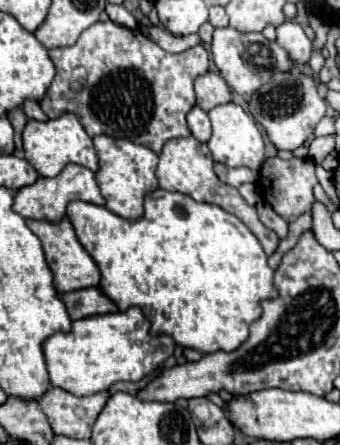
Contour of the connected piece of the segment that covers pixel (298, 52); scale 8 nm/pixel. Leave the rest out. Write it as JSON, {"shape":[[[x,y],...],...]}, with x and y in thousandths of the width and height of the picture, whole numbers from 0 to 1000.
{"shape":[[[847,43],[812,61],[812,74],[818,74],[818,83],[812,83],[818,101],[829,101],[841,115],[853,115],[853,128],[871,142],[906,142],[912,119],[918,119],[918,97],[894,79],[882,52],[871,52],[865,43]]]}

